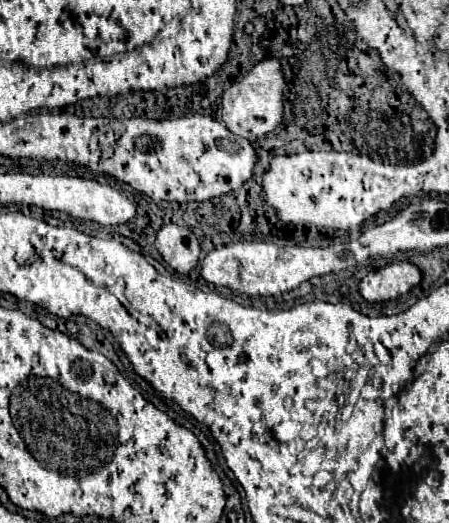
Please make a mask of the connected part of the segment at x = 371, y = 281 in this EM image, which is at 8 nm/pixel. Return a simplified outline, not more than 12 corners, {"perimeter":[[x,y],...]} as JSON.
{"perimeter":[[390,263],[360,281],[368,303],[396,299],[416,287],[420,269]]}

